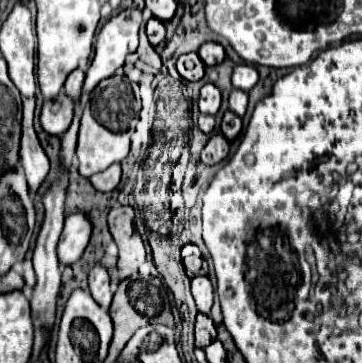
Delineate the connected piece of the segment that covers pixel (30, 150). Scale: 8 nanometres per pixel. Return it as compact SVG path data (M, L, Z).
M34 98L24 100L24 116L22 116L22 146L20 146L20 162L24 176L28 180L28 190L36 196L38 188L46 180L50 172L50 160L36 136L34 130Z

